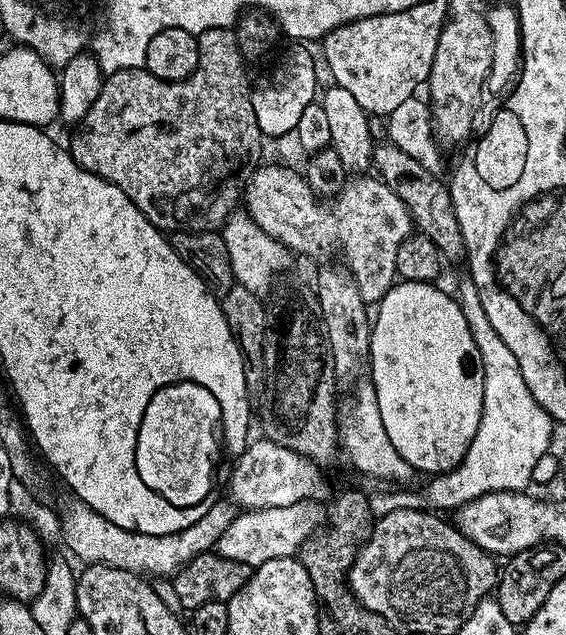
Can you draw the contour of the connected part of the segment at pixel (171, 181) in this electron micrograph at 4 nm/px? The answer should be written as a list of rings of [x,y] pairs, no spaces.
[[[227,26],[210,28],[209,30],[203,30],[198,37],[200,39],[198,68],[182,82],[167,82],[143,68],[138,70],[119,70],[107,75],[104,80],[104,86],[98,92],[98,98],[94,100],[90,110],[86,112],[85,118],[75,127],[74,132],[76,132],[76,135],[72,138],[72,146],[70,145],[72,159],[82,169],[94,172],[108,182],[113,182],[118,188],[122,188],[122,192],[126,192],[126,196],[130,196],[130,200],[145,214],[150,220],[150,224],[154,224],[165,232],[175,232],[177,230],[189,232],[197,230],[219,231],[224,223],[228,221],[229,216],[239,207],[236,205],[239,202],[241,205],[242,195],[246,190],[246,183],[251,179],[252,171],[257,165],[256,156],[260,152],[260,142],[262,143],[258,120],[254,120],[252,86],[250,81],[248,82],[248,70],[244,67],[246,59],[243,52],[240,51],[235,29]]]

